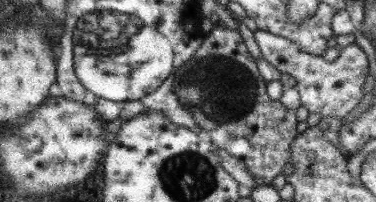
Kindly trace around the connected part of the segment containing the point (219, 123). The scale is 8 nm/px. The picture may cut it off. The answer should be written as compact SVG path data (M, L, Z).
M217 24L206 34L200 48L181 63L172 72L173 93L181 106L192 113L196 125L216 149L224 150L244 164L251 175L264 185L270 185L282 176L285 165L290 161L292 142L299 136L297 132L297 114L294 109L286 109L280 101L272 100L267 93L265 81L240 36L240 31L231 30Z

